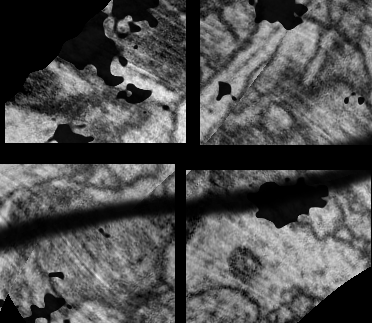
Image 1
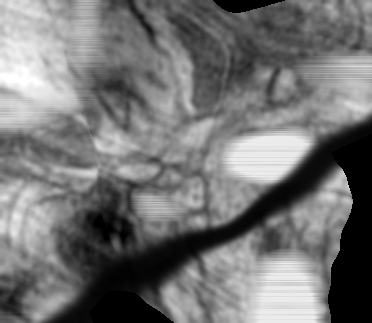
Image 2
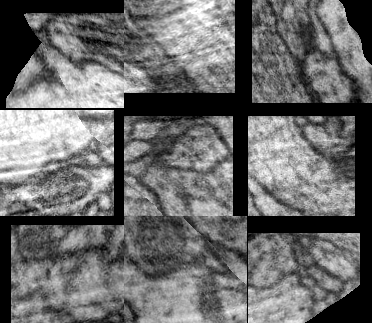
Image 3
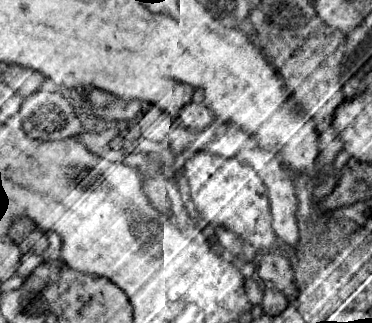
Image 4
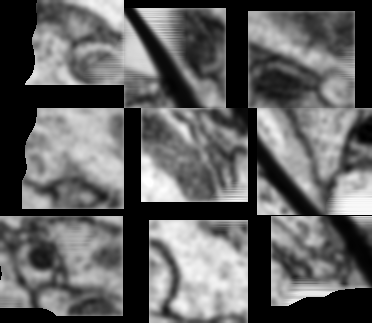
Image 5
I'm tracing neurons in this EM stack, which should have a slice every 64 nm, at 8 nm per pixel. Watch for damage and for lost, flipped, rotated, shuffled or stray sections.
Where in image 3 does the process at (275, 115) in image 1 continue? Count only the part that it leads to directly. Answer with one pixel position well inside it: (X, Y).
(203, 148)

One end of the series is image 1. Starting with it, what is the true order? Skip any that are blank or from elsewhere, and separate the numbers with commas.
1, 2, 3, 4, 5

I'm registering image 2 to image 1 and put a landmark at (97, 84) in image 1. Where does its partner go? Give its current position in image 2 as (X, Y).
(139, 17)

